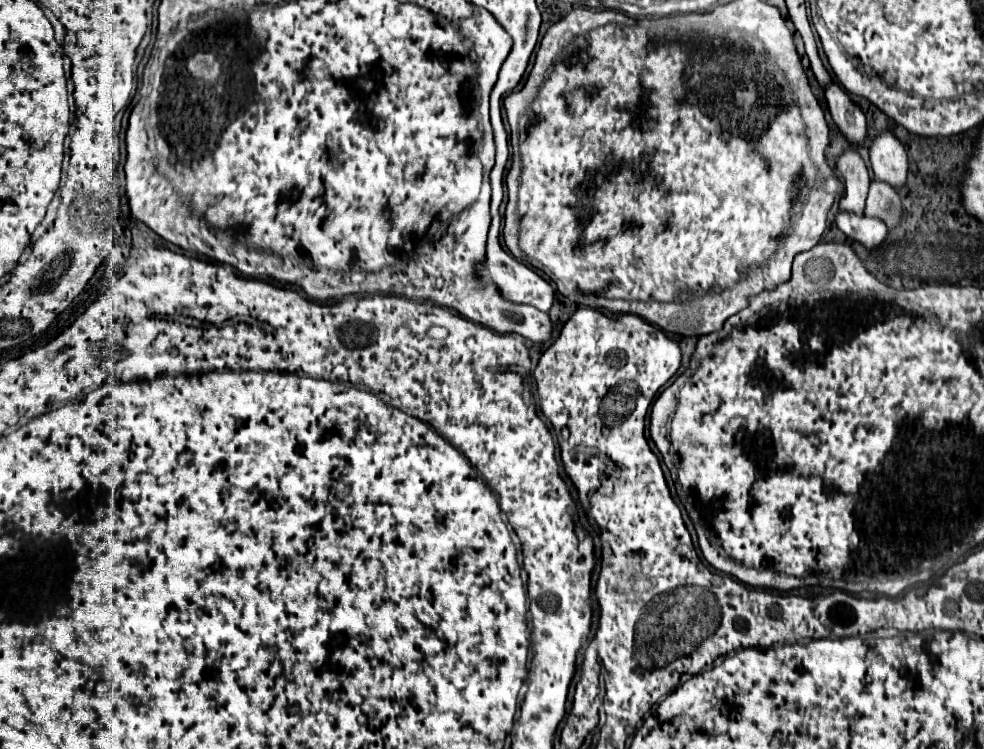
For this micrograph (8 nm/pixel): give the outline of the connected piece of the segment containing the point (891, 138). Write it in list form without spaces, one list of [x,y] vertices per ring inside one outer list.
[[[878,132],[876,138],[870,144],[870,162],[874,176],[896,186],[902,186],[906,182],[908,172],[908,158],[902,142],[890,132]]]

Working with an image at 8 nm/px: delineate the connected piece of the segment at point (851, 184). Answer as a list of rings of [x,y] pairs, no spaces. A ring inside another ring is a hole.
[[[848,148],[838,156],[836,174],[844,186],[844,194],[840,198],[840,210],[852,210],[856,214],[862,214],[870,184],[870,174],[858,150]]]

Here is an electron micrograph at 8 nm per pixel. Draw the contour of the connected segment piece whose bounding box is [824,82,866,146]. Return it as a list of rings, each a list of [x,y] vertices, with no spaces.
[[[838,82],[826,84],[824,94],[826,94],[832,120],[842,130],[842,134],[856,146],[864,144],[866,142],[866,116],[862,108],[850,100],[848,92]]]

